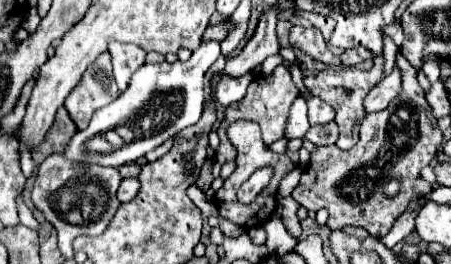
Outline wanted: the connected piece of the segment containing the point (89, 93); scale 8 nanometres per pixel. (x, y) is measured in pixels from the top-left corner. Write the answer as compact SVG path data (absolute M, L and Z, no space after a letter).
M103 52L83 74L77 88L67 96L65 108L77 128L87 128L95 110L111 104L119 96L111 72L111 56Z

